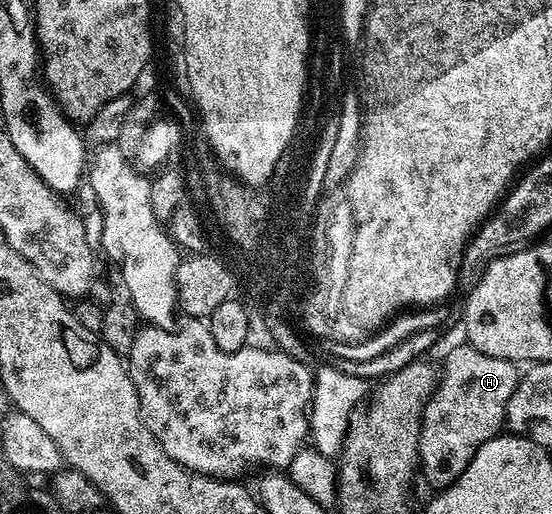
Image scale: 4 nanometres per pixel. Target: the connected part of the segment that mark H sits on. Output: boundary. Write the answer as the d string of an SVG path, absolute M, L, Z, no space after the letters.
M461 343L447 352L440 365L438 386L428 399L420 427L418 464L421 476L426 476L428 484L438 485L434 487L451 485L466 470L478 448L503 432L508 399L512 399L512 391L516 391L519 376L520 369L515 362L489 357L470 344Z

